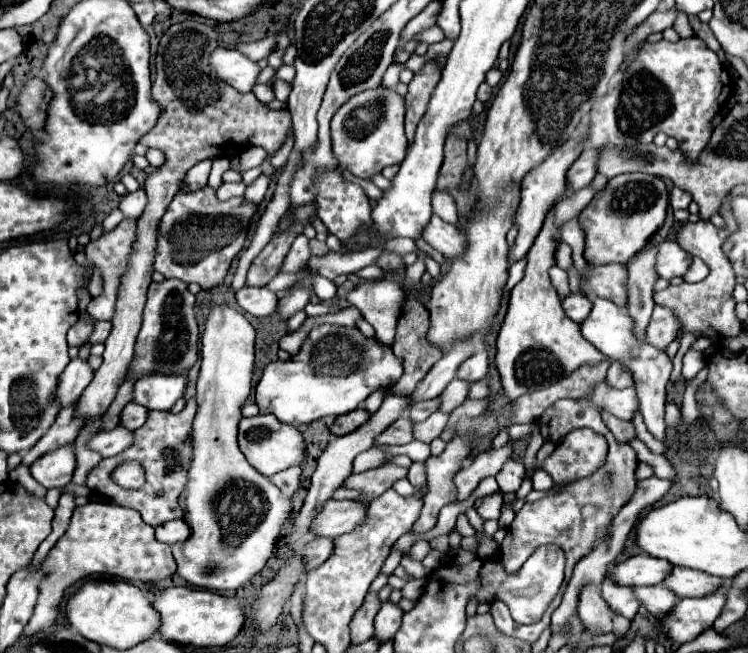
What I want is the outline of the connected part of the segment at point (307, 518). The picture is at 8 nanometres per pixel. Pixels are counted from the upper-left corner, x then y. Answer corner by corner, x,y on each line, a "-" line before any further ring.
384,397
380,409
370,417
370,421
368,421
366,425
362,425
360,429
356,429
356,433
348,433
348,435
344,435
344,437
334,437
334,441
328,443
328,447
324,449
324,453
318,457
318,467
316,467
316,471
314,471
314,475
312,475
312,479
310,479
308,495
306,495
306,499
304,499
300,511
292,517
292,531
284,537
290,547
292,547
294,543
298,543
298,541
304,537
304,533
308,533
308,527
310,527
312,519
316,517
316,513
320,511
320,507
322,507
328,499
332,499
334,491
336,491
338,487
342,487
342,483
348,479
348,475
352,473
352,461
354,461
354,457
374,445
374,439
376,439
392,421
396,421
396,419
400,417
400,409
404,409
404,397

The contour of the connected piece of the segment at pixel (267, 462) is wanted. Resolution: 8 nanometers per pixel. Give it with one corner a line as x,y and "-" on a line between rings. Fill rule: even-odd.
254,415
242,417
238,425
238,445
240,451
246,455
248,463
262,475
270,477
278,471
284,471
290,465
304,463
304,439
300,431
292,425
284,425
276,421
274,415

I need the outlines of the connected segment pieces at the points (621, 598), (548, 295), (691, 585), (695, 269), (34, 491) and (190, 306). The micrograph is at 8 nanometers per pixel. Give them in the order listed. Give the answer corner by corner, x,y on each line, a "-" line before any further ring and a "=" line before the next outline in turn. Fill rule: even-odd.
606,577
604,583
602,583
602,597
608,601
608,605
624,615
626,619
634,619
634,615
638,613
640,609
640,603
636,601
636,597
632,595
632,589
630,587
618,587
618,585
612,585
612,579
=
554,207
546,213
544,225
530,247
526,259
526,273
524,279
510,291
508,313
504,317
504,325
498,333
498,353
496,353
496,367
502,377
504,391
510,399
518,399
528,391
536,391
556,383
560,377
570,375
580,365
588,363
594,365
606,359
600,351
596,351
584,337
580,337
578,323
566,317
560,297
550,281
548,271
556,263
556,249
558,249
558,233
560,227
554,223
=
674,567
670,575
662,581
664,587
674,591
678,597
704,597
720,585
720,577
712,577
708,573
700,573
694,569
684,569
684,567
=
692,257
692,263
682,279
684,281
702,281
706,275
708,275
708,267
698,257
=
19,464
9,473
9,479
12,483
18,483
22,485
31,495
38,498
44,498
46,495
46,489
40,485
31,476
29,467
=
164,279
162,283
150,283
142,329
138,333
136,353
130,371
136,371
138,377
158,371
160,373
188,371
198,357
198,323
194,317
194,309
196,297
188,291
188,283
180,279
-
168,295
178,297
180,301
168,301

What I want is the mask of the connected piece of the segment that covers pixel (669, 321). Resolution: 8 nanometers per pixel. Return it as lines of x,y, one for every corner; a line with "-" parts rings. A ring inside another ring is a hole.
654,307
650,325
646,329
646,341
654,347
666,349
668,343
672,343
676,339
676,319
672,317
672,313
664,311
664,307

